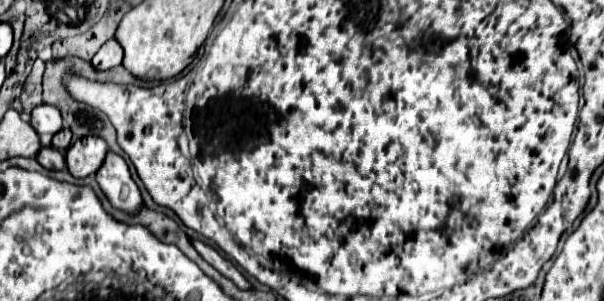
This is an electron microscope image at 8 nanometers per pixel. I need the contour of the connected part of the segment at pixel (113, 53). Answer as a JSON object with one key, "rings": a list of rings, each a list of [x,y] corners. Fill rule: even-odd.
{"rings":[[[114,39],[106,41],[100,51],[90,59],[92,67],[98,69],[98,71],[106,71],[106,69],[112,69],[116,65],[120,65],[122,61],[122,47],[118,47],[118,43],[114,43]]]}

